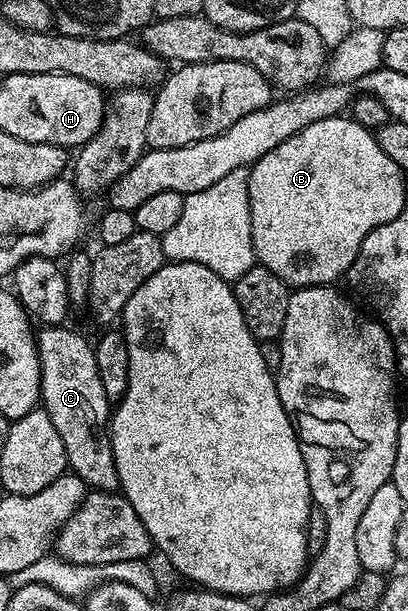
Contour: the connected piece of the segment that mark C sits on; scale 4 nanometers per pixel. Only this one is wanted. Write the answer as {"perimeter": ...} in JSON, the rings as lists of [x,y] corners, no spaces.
{"perimeter":[[[61,324],[37,330],[42,372],[40,405],[48,419],[52,419],[56,431],[60,431],[69,472],[75,473],[91,490],[114,491],[118,489],[118,476],[108,428],[112,403],[104,395],[100,371],[96,371],[94,345],[86,342],[76,330],[66,328],[65,324]]]}

